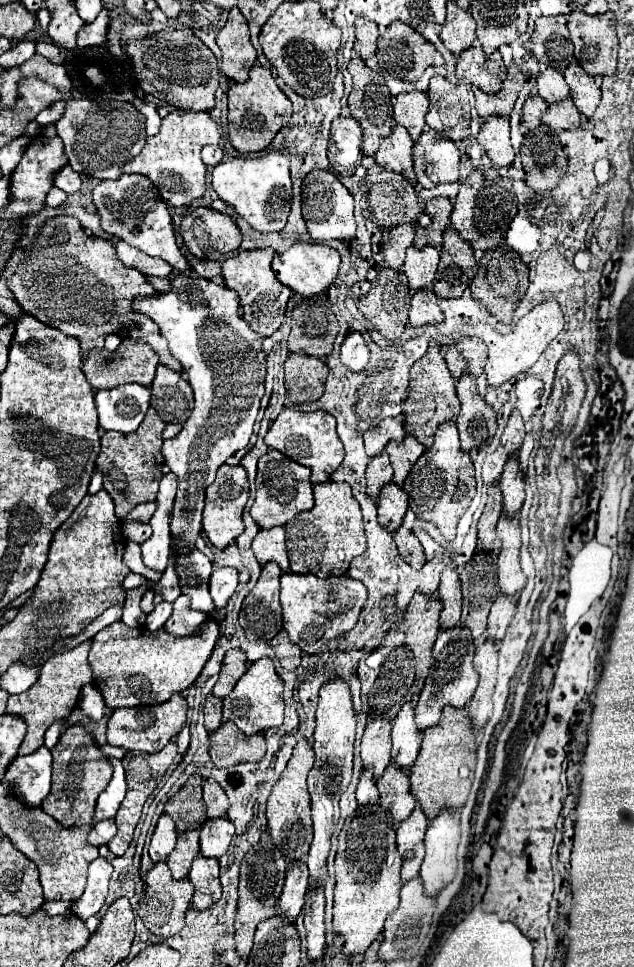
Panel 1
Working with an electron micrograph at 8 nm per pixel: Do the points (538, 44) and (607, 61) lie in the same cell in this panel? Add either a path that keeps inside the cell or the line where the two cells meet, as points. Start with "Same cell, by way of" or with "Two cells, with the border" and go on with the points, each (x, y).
Two cells, with the border (568, 18), (567, 26), (571, 42), (574, 46), (575, 62)

